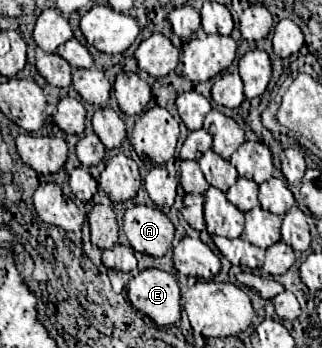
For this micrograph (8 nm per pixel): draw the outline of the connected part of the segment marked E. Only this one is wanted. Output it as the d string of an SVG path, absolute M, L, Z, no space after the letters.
M164 270L138 272L128 284L128 300L158 326L170 326L180 320L180 288L176 278Z

